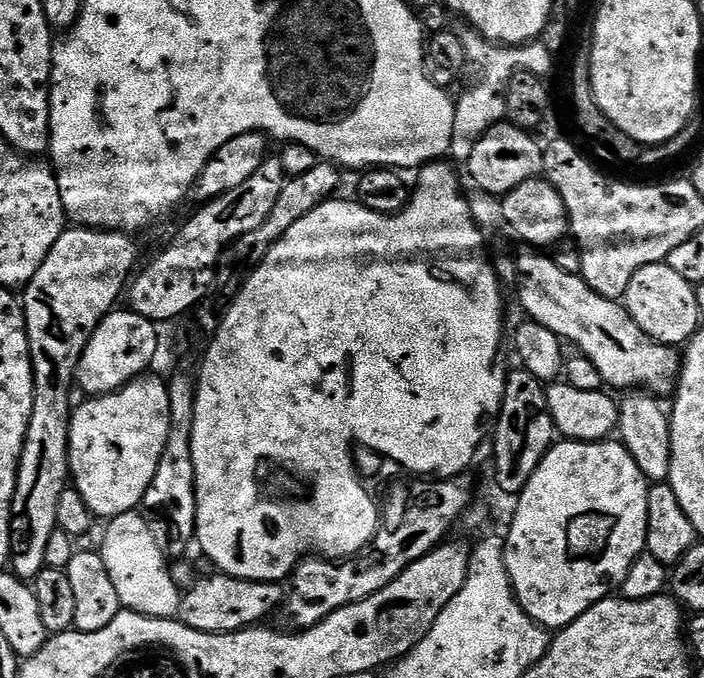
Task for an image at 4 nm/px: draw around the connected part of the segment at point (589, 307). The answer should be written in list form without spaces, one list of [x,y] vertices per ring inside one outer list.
[[[524,250],[521,255],[515,257],[517,264],[517,289],[518,301],[527,312],[529,321],[536,321],[544,327],[548,327],[561,341],[569,344],[577,344],[579,355],[590,358],[594,366],[598,366],[598,374],[602,374],[605,385],[609,389],[624,388],[623,390],[647,390],[657,397],[673,391],[677,383],[682,367],[682,356],[675,347],[667,344],[659,344],[652,340],[640,329],[638,322],[630,318],[628,309],[620,300],[611,300],[602,294],[598,294],[584,280],[583,276],[566,274],[562,266],[552,261],[551,255],[540,250]]]

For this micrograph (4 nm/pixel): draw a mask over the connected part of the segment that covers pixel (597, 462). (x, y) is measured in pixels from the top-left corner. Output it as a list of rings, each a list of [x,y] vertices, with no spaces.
[[[565,440],[553,443],[552,449],[542,458],[538,470],[534,470],[530,482],[518,494],[520,500],[516,504],[516,513],[512,516],[512,525],[508,528],[508,541],[503,541],[504,569],[508,571],[508,581],[512,584],[512,593],[522,606],[522,610],[535,624],[545,630],[559,630],[574,622],[590,606],[600,600],[607,600],[619,589],[620,583],[626,578],[626,570],[640,557],[641,552],[648,546],[648,515],[646,514],[646,498],[650,481],[638,470],[638,462],[630,458],[623,444],[607,440]]]

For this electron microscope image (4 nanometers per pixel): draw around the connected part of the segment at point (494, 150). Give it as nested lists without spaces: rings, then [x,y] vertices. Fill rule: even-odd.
[[[501,122],[490,129],[471,151],[466,161],[467,175],[476,182],[478,187],[495,195],[503,196],[522,182],[537,179],[544,173],[544,151],[532,137],[511,122]]]

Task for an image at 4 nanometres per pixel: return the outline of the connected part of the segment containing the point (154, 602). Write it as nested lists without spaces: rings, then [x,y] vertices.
[[[139,511],[127,512],[107,521],[105,528],[108,529],[104,532],[104,541],[98,545],[98,551],[102,562],[106,562],[106,574],[110,574],[110,582],[114,582],[114,594],[119,607],[143,616],[153,616],[155,620],[167,620],[175,617],[180,611],[182,588],[176,585],[176,580],[172,577],[171,570],[168,569],[169,557],[154,538],[148,521]]]

